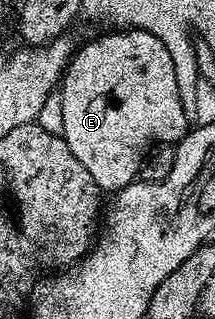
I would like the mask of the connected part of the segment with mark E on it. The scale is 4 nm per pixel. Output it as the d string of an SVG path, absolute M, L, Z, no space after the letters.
M138 28L117 31L121 32L109 32L106 36L95 37L82 48L80 45L59 85L63 98L61 135L65 137L71 154L83 162L83 167L105 194L116 194L134 183L150 149L176 145L191 128L191 118L183 110L179 98L179 82L175 82L175 62L171 62L167 46L163 46L155 34L147 34Z

